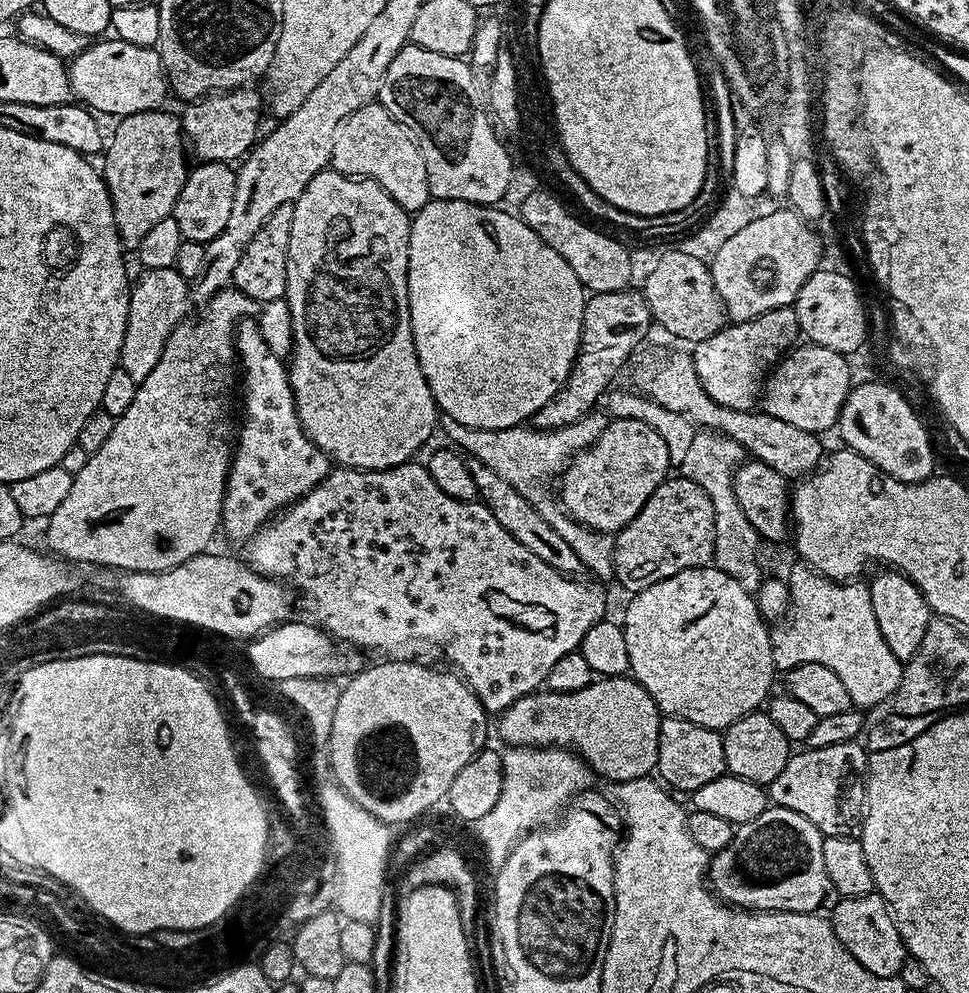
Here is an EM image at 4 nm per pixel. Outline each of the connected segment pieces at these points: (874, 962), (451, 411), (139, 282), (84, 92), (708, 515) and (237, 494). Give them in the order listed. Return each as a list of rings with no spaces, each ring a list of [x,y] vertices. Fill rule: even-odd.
[[[846,896],[837,901],[832,908],[830,923],[838,942],[842,942],[842,946],[846,946],[846,950],[850,950],[850,954],[854,954],[857,962],[866,966],[870,973],[884,976],[886,962],[892,962],[892,966],[888,964],[890,976],[897,975],[906,958],[906,949],[904,939],[900,937],[895,919],[883,896]]]
[[[429,199],[428,205],[415,213],[411,217],[410,227],[408,229],[408,301],[410,302],[410,318],[412,319],[412,333],[414,334],[414,346],[418,354],[418,362],[422,366],[422,374],[426,378],[426,382],[432,391],[432,397],[436,399],[437,409],[444,416],[454,418],[459,424],[465,424],[471,428],[515,428],[523,425],[539,408],[546,406],[546,402],[550,402],[550,398],[554,398],[554,394],[566,382],[568,372],[572,369],[572,361],[576,359],[576,349],[580,346],[580,323],[582,322],[582,314],[584,313],[584,302],[586,299],[586,289],[580,280],[574,274],[574,270],[563,258],[560,257],[546,242],[542,242],[542,238],[538,238],[538,234],[534,230],[530,230],[530,226],[526,226],[519,215],[503,212],[500,206],[485,206],[483,204],[471,204],[470,202],[462,202],[461,200],[438,200]]]
[[[163,268],[162,270],[143,269],[139,273],[141,276],[135,277],[128,293],[128,317],[126,318],[126,334],[124,335],[124,345],[120,347],[120,358],[118,366],[134,378],[136,384],[140,384],[158,366],[158,358],[162,358],[162,350],[166,342],[179,324],[189,315],[188,304],[190,305],[190,284],[189,281],[182,278],[175,268]]]
[[[100,38],[89,43],[88,48],[68,64],[68,77],[73,97],[79,103],[93,113],[105,112],[113,118],[159,109],[164,95],[167,97],[170,92],[168,76],[155,47],[138,46],[115,38]]]
[[[666,478],[659,486],[654,490],[654,494],[650,494],[650,498],[646,502],[646,506],[642,506],[642,510],[637,516],[635,516],[629,524],[621,528],[619,532],[615,533],[616,549],[614,550],[614,576],[624,588],[629,588],[629,593],[635,594],[641,592],[644,588],[649,588],[651,584],[656,584],[659,580],[665,580],[670,578],[674,574],[679,572],[685,572],[688,568],[699,568],[707,565],[709,561],[713,559],[713,548],[715,546],[715,530],[714,530],[714,505],[710,500],[710,496],[706,494],[702,486],[698,486],[698,483],[683,478]]]
[[[245,318],[236,325],[236,355],[238,357],[238,376],[239,379],[242,381],[242,388],[244,384],[244,417],[239,417],[238,420],[238,435],[235,437],[234,440],[234,451],[232,453],[232,463],[228,465],[228,481],[226,482],[226,486],[224,487],[224,501],[222,502],[222,514],[220,515],[220,522],[222,525],[222,532],[224,535],[224,532],[226,535],[229,536],[232,540],[241,540],[241,542],[247,542],[251,540],[253,534],[257,532],[258,529],[263,528],[265,524],[268,523],[269,520],[272,519],[273,516],[277,515],[281,510],[288,507],[289,504],[294,504],[296,501],[301,500],[306,493],[308,493],[310,490],[314,490],[314,486],[318,486],[321,482],[323,482],[324,479],[327,478],[328,473],[330,471],[330,457],[325,454],[324,451],[322,451],[321,448],[319,448],[313,440],[304,433],[304,428],[300,425],[300,419],[298,418],[298,414],[296,413],[296,399],[294,398],[294,394],[292,393],[292,383],[288,380],[288,368],[286,367],[285,361],[281,359],[281,357],[278,357],[274,354],[274,350],[270,350],[270,346],[266,346],[266,341],[264,338],[262,338],[262,330],[260,329],[259,323],[255,319],[252,318]]]

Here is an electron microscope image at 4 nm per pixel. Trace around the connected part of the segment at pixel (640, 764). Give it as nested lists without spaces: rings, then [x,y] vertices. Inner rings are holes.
[[[627,675],[596,678],[588,688],[577,692],[548,692],[543,694],[544,696],[540,695],[523,696],[518,702],[511,704],[499,717],[500,732],[509,740],[507,742],[509,745],[546,746],[552,744],[556,738],[556,724],[561,724],[562,727],[568,728],[569,734],[580,744],[584,744],[588,740],[588,736],[584,732],[589,732],[592,735],[596,744],[592,744],[588,748],[587,763],[595,771],[597,768],[602,775],[616,780],[615,782],[637,780],[639,776],[648,776],[651,773],[651,768],[653,771],[657,767],[656,746],[660,739],[662,713],[657,708],[654,698],[650,698],[650,694],[637,680],[631,679]]]

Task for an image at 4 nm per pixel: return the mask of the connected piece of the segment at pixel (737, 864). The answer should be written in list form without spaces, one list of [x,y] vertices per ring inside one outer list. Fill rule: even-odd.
[[[769,806],[758,818],[739,825],[730,846],[711,857],[706,880],[725,905],[749,912],[821,911],[830,893],[826,861],[822,858],[824,833],[802,814]]]

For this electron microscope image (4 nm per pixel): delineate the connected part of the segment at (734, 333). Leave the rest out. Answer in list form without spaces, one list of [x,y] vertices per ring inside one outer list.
[[[790,306],[727,325],[718,334],[693,345],[695,372],[703,388],[719,405],[751,411],[759,403],[767,372],[797,343],[800,333],[797,314]]]

